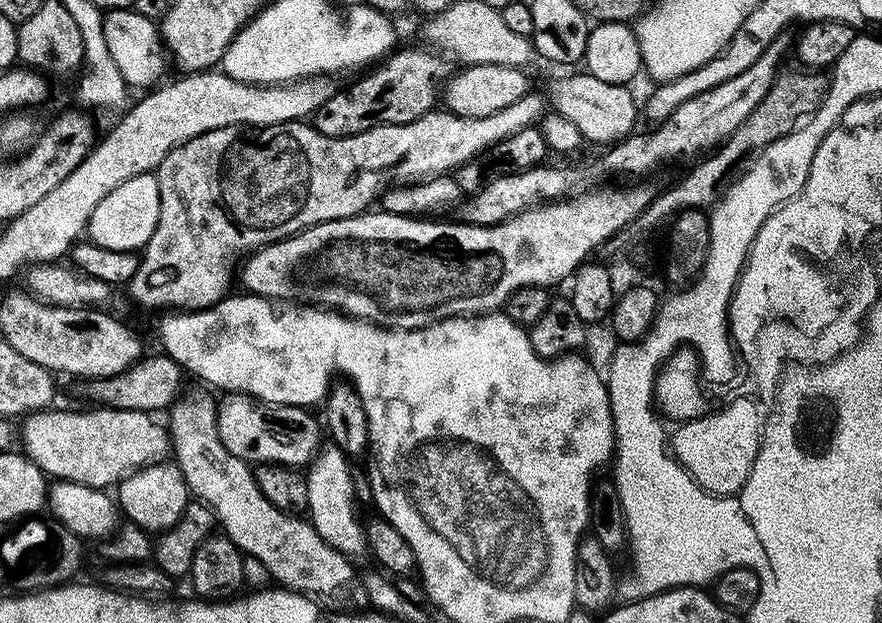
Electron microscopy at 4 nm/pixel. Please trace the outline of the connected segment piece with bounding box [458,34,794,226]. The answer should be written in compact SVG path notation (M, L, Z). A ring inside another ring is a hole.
M785 34L774 38L774 42L766 46L762 58L754 62L754 66L749 66L747 70L742 70L742 74L737 74L734 78L690 98L690 102L682 102L682 106L678 106L678 110L674 110L670 118L659 121L653 127L656 128L653 132L648 132L645 136L632 134L619 143L613 143L601 160L596 160L585 168L537 166L525 172L515 172L488 181L478 191L459 201L459 219L465 224L494 226L518 215L519 212L524 212L527 208L535 208L538 204L547 204L583 192L589 186L603 181L600 180L603 176L612 176L615 172L621 172L624 176L644 176L647 172L670 163L671 160L680 160L683 156L699 157L715 149L732 136L734 130L738 130L738 126L742 126L742 122L746 122L746 118L754 114L754 106L758 106L758 102L762 102L762 98L770 94L770 86L774 86L781 71L780 63L793 47L794 40L790 37L791 35Z

